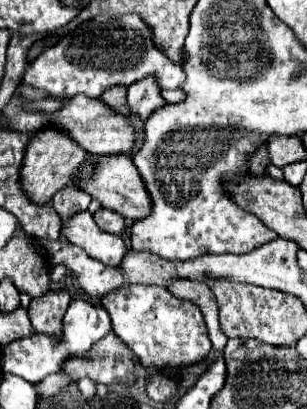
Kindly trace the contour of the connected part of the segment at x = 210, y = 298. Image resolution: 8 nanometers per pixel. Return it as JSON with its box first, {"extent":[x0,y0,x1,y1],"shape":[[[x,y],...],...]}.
{"extent":[168,279,228,351],"shape":[[[178,279],[178,281],[174,281],[174,283],[168,285],[168,291],[174,293],[174,297],[184,297],[184,299],[196,303],[202,309],[202,315],[204,315],[206,325],[208,325],[208,333],[210,333],[212,347],[218,349],[218,351],[222,351],[228,339],[220,331],[216,299],[214,299],[214,293],[208,289],[208,285],[206,283],[200,283],[200,281]]]}

